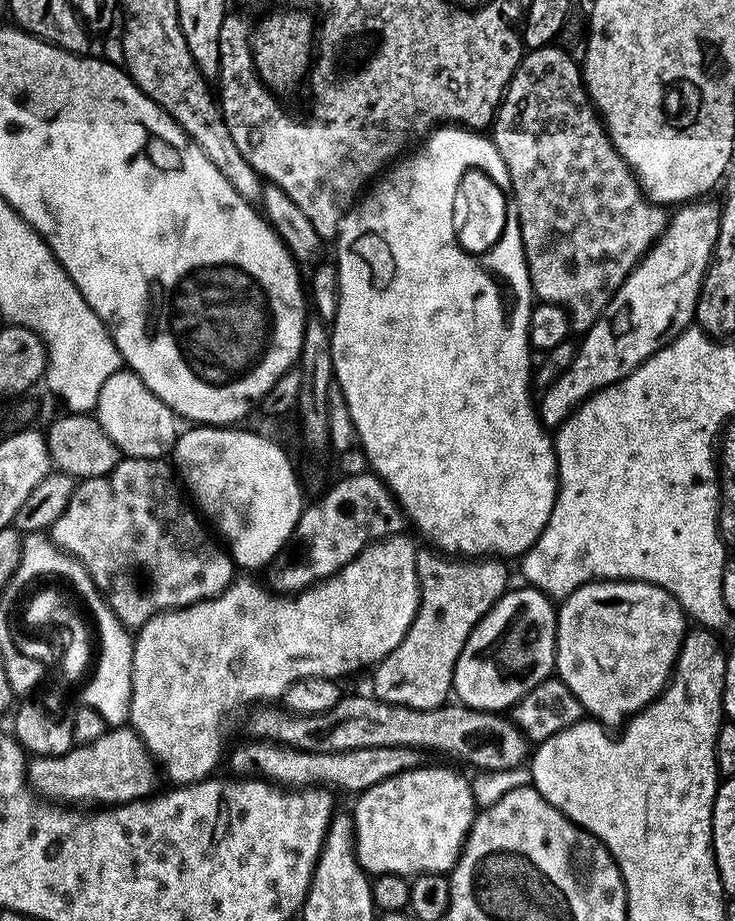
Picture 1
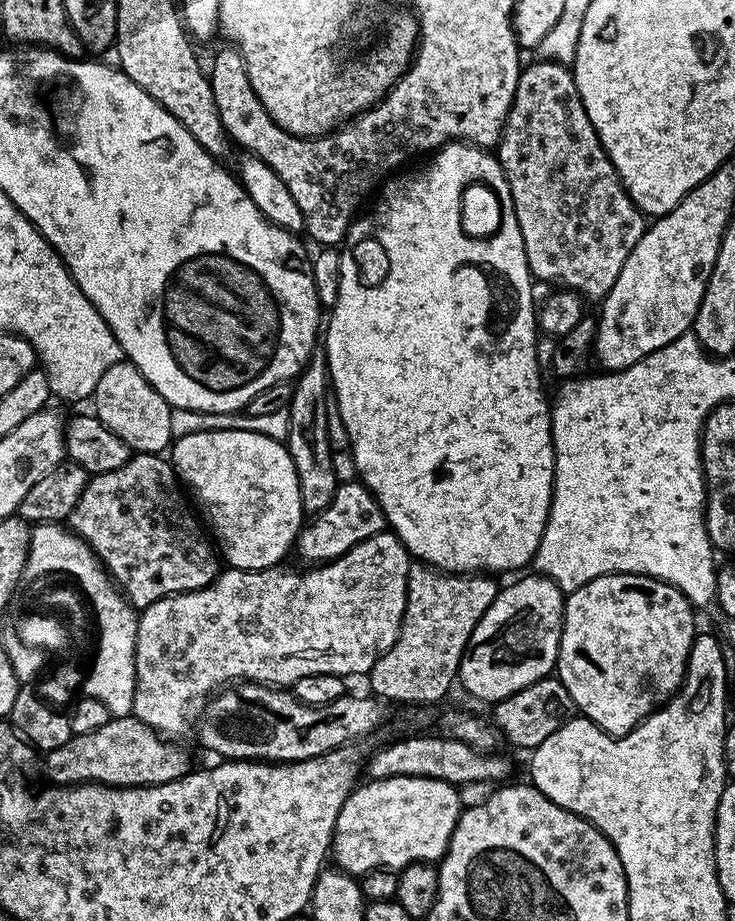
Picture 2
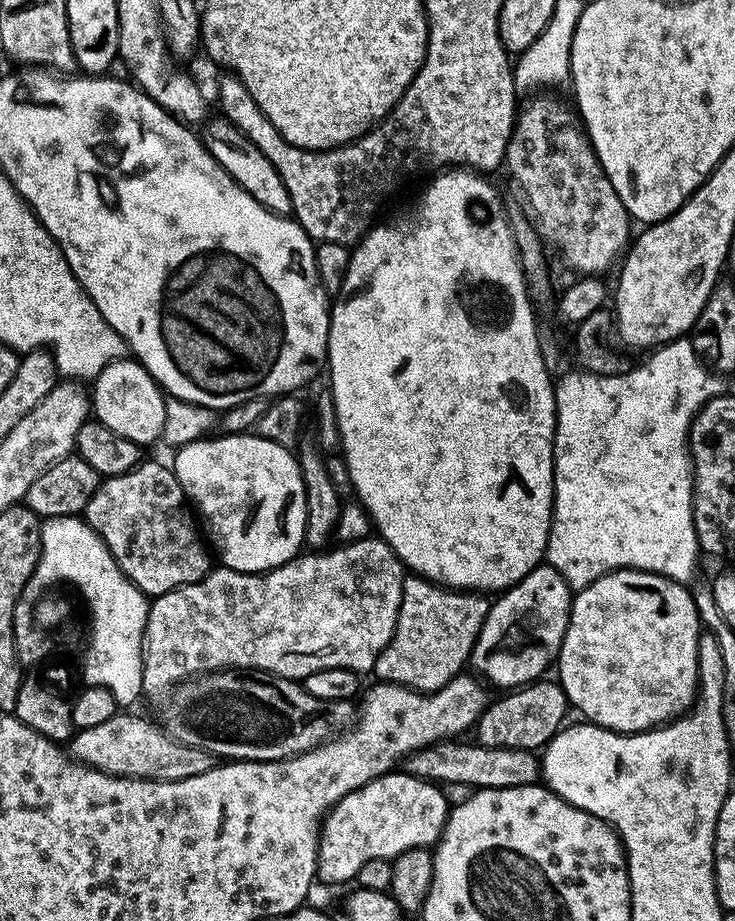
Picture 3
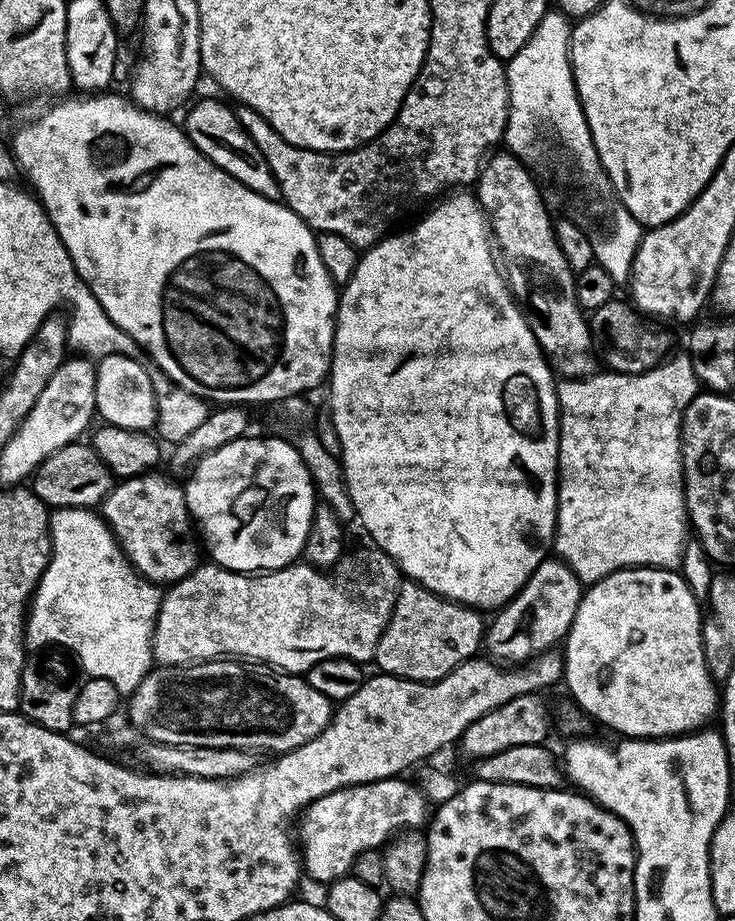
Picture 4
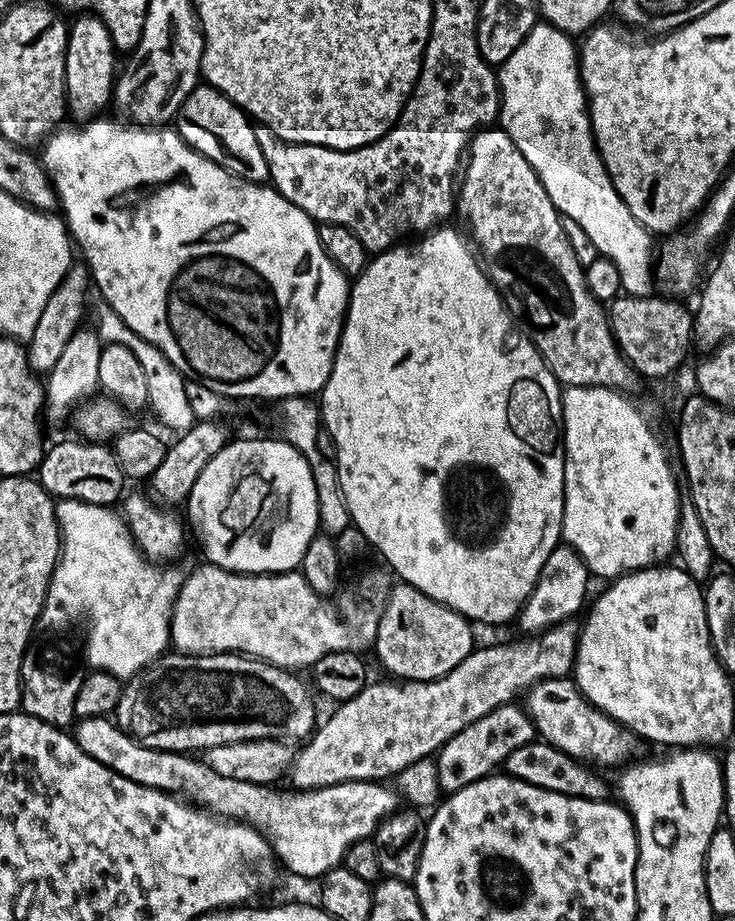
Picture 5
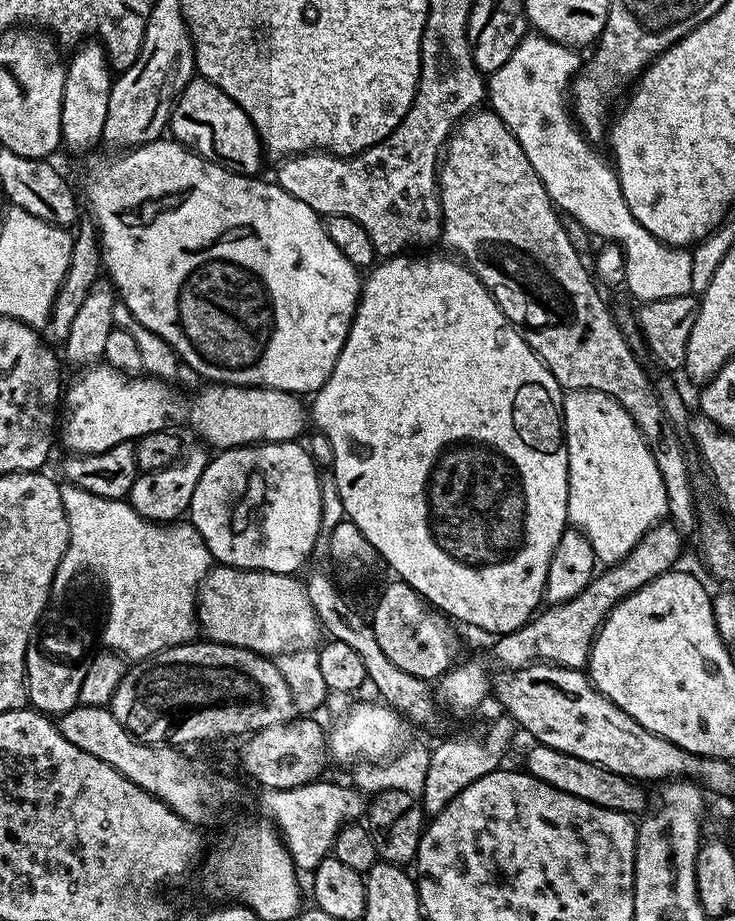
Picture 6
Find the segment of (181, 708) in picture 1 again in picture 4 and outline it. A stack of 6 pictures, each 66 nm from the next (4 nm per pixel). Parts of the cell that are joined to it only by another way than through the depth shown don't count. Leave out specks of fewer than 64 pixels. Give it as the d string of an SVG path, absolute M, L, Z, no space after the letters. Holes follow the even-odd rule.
M367 547L341 556L330 571L293 562L275 572L249 574L223 568L220 564L201 563L189 576L176 581L163 593L152 635L153 661L166 668L175 668L200 664L204 660L243 658L293 674L306 674L315 664L330 658L371 661L376 654L376 644L390 622L402 573L381 548Z

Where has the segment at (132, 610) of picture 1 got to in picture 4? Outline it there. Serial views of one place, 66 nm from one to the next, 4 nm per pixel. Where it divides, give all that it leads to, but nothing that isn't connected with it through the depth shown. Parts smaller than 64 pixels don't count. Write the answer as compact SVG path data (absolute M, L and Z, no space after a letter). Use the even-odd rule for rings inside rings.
M153 470L113 483L110 494L98 508L126 559L144 579L157 586L171 586L186 578L202 560L202 548L194 531L193 518L188 513L184 489L168 476Z

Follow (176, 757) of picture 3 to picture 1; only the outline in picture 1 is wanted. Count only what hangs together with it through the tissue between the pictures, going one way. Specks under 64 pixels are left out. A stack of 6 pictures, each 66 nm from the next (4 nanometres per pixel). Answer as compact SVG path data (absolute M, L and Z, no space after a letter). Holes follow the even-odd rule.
M112 726L95 742L76 744L61 756L28 760L28 782L43 799L61 806L111 806L145 799L157 791L158 765L131 726Z

